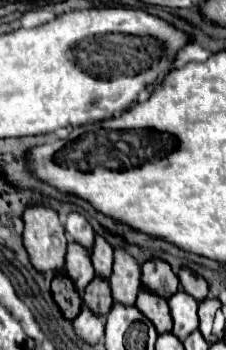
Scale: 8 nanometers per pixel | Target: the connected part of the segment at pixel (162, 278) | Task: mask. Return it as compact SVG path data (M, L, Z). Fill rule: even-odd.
M149 260L141 266L141 286L155 296L171 298L179 290L179 278L173 274L171 266L163 260Z

